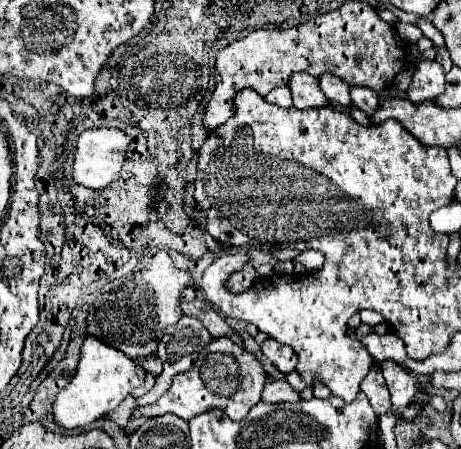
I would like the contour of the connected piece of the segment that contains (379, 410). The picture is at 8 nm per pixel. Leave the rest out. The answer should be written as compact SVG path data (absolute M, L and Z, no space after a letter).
M372 365L372 369L360 385L360 390L366 394L372 409L376 411L376 415L394 413L394 407L390 403L390 393L384 385L384 377L382 377L378 365Z

